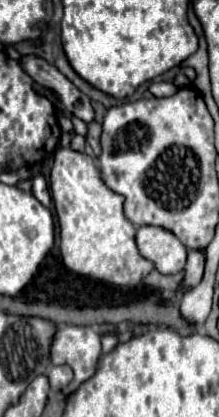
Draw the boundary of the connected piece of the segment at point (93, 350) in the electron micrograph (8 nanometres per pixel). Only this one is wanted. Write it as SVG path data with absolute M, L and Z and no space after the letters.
M78 325L56 327L56 333L54 333L52 345L50 345L50 361L52 361L52 365L68 363L72 367L74 381L72 381L72 389L66 389L66 391L74 391L80 385L80 381L86 381L96 371L98 357L100 357L100 335L96 331L92 331L92 327L78 327Z

